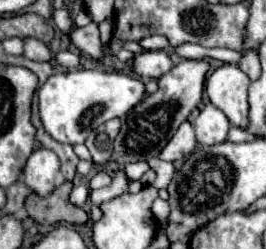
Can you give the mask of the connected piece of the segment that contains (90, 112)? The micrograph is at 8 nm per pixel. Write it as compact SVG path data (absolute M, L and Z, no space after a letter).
M96 69L54 71L38 89L38 113L44 131L58 143L78 145L88 139L102 123L124 117L144 97L144 83L140 79L106 73Z

